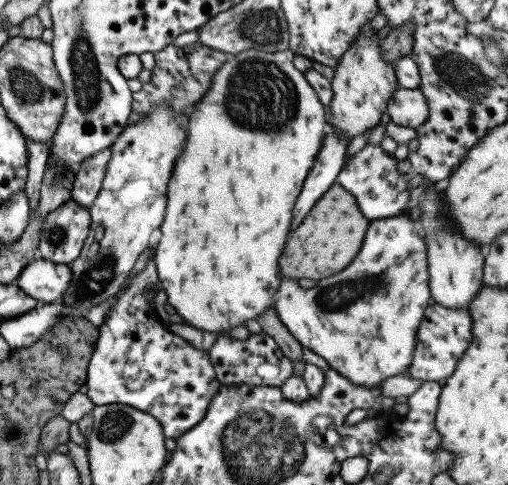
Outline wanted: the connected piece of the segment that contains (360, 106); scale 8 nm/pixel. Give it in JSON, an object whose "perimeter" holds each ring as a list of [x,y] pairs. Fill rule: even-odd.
{"perimeter":[[[372,28],[360,30],[333,69],[330,82],[332,95],[327,110],[328,129],[346,138],[347,142],[379,123],[392,92],[398,88],[394,65],[381,58],[384,41],[374,37],[376,31]]]}

